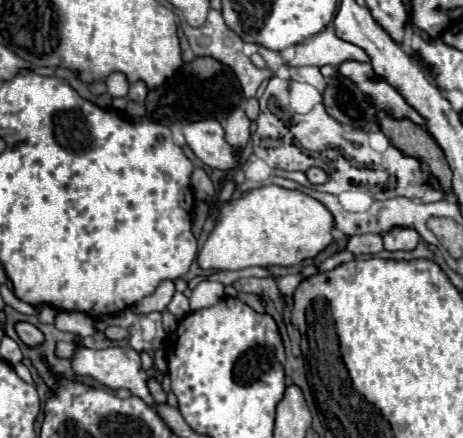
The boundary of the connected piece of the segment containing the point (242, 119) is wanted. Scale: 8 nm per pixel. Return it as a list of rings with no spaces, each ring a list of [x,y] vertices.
[[[237,108],[231,112],[231,116],[227,118],[227,126],[225,126],[225,138],[231,146],[235,148],[243,148],[247,142],[249,142],[249,126],[251,126],[251,120],[247,118],[247,114]]]

